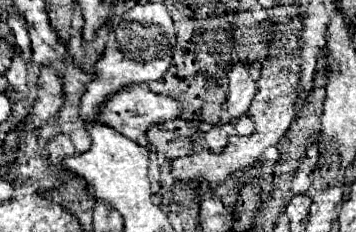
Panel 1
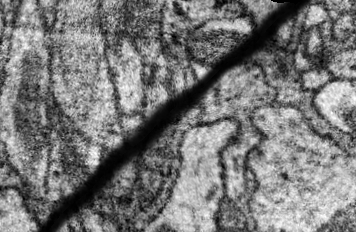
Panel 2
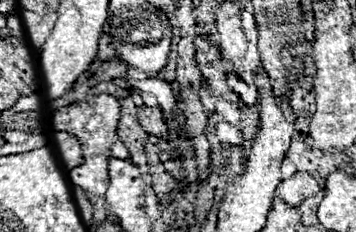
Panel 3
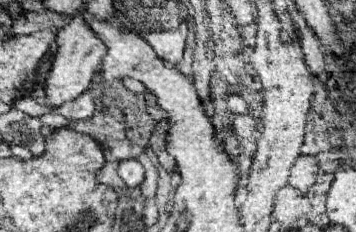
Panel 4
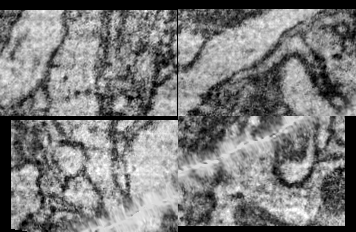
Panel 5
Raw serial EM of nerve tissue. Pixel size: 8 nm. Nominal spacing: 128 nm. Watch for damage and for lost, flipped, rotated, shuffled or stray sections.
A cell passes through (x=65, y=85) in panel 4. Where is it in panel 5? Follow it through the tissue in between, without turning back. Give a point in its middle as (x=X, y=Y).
(x=297, y=94)

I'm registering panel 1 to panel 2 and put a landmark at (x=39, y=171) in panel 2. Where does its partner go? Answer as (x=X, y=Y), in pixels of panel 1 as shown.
(x=328, y=157)

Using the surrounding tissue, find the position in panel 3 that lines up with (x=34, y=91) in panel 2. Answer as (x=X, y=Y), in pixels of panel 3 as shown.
(x=328, y=78)

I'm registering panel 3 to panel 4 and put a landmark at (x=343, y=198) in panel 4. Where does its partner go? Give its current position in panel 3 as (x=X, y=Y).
(x=337, y=200)

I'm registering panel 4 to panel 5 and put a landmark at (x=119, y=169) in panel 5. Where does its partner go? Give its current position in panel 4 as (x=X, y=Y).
(x=255, y=170)

